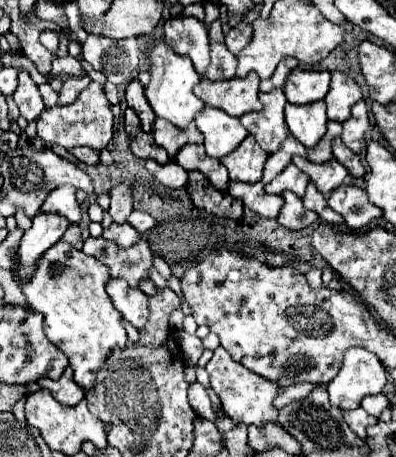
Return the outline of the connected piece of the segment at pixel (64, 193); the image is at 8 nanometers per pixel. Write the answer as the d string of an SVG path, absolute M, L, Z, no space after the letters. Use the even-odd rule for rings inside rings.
M61 185L49 193L45 203L41 205L43 213L59 213L67 217L71 223L81 221L81 207L75 199L75 189L73 185Z

